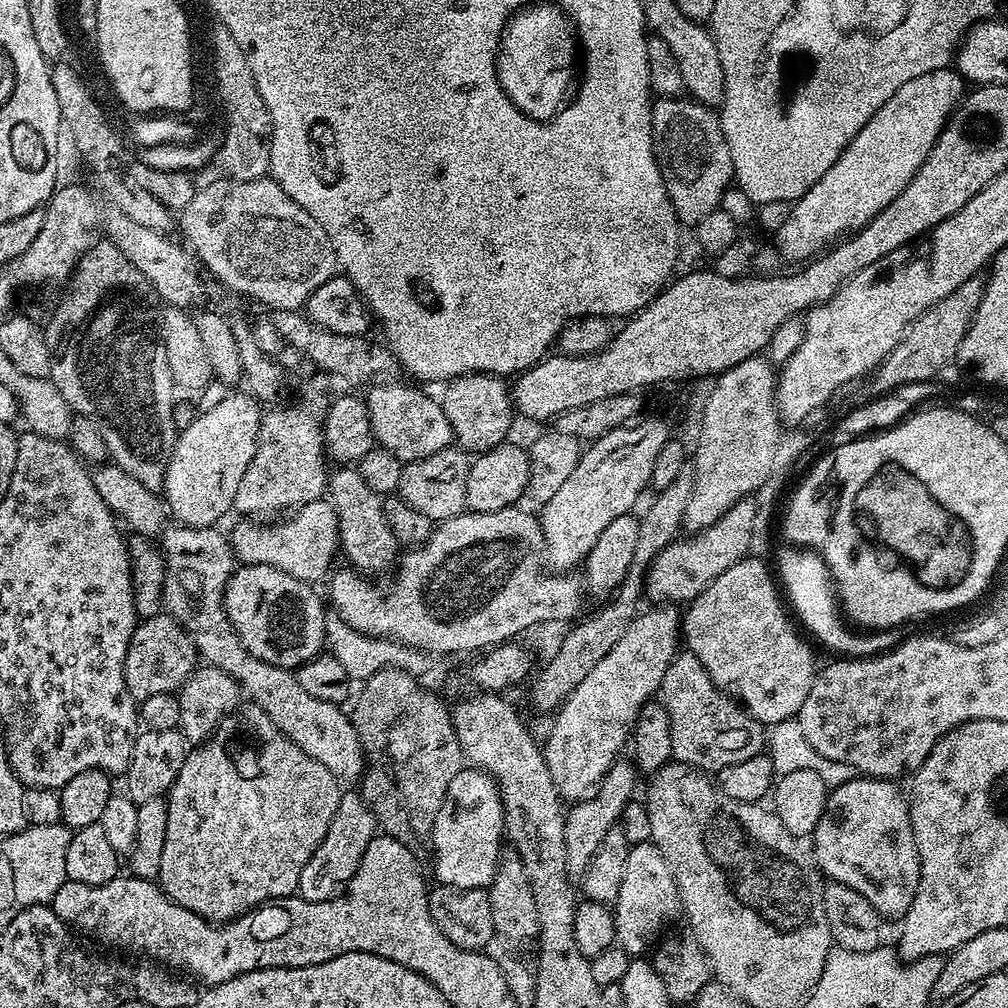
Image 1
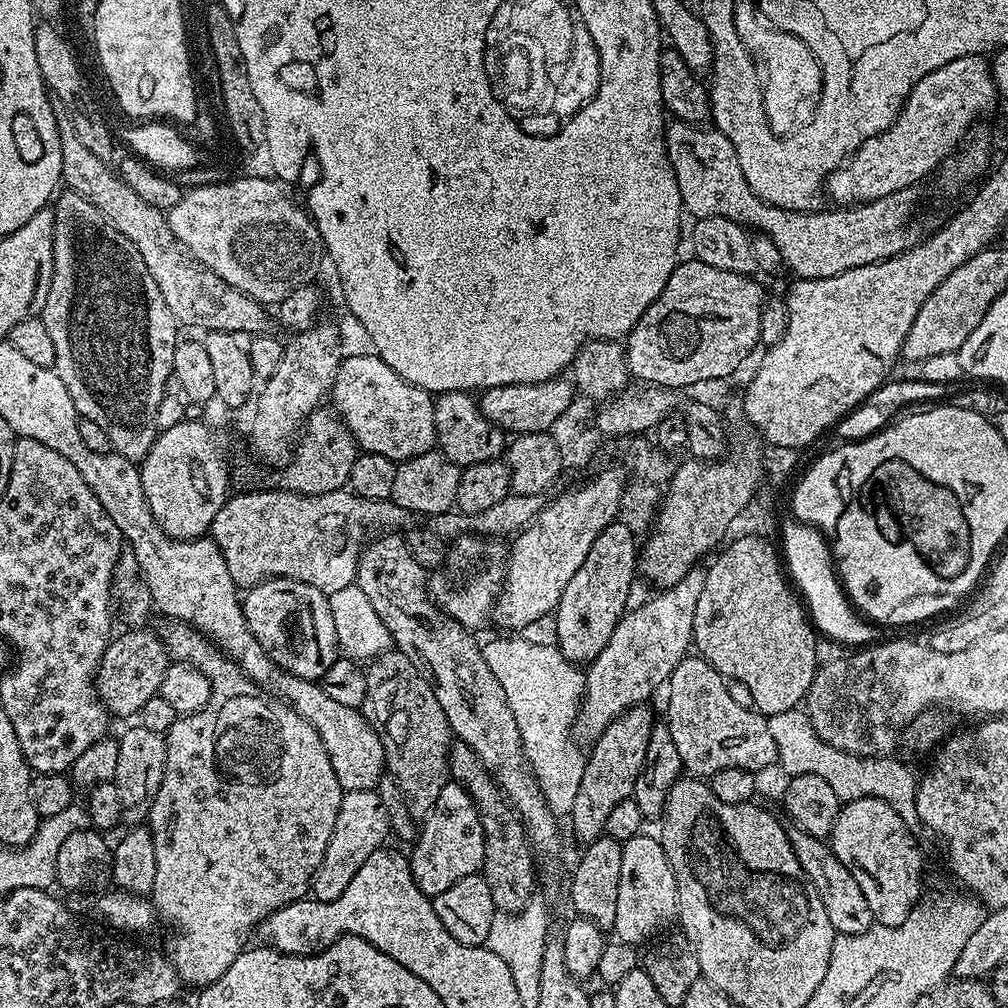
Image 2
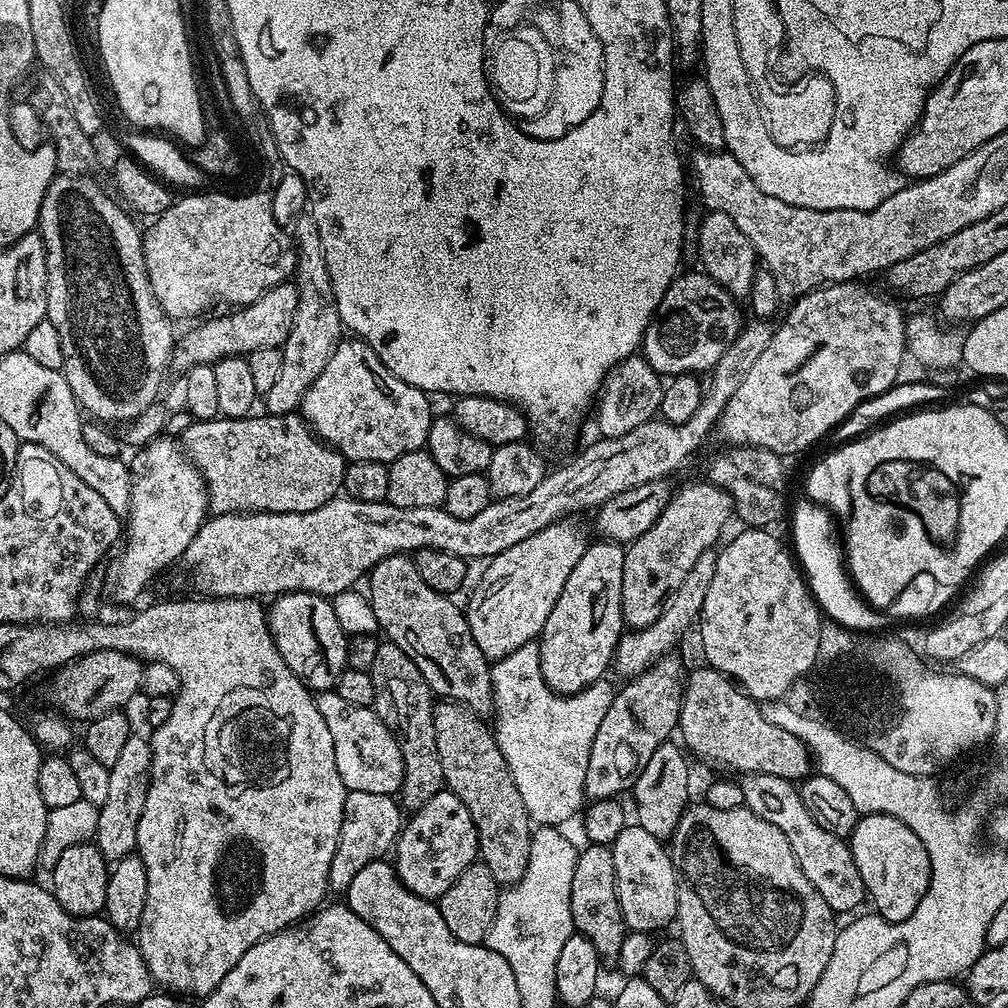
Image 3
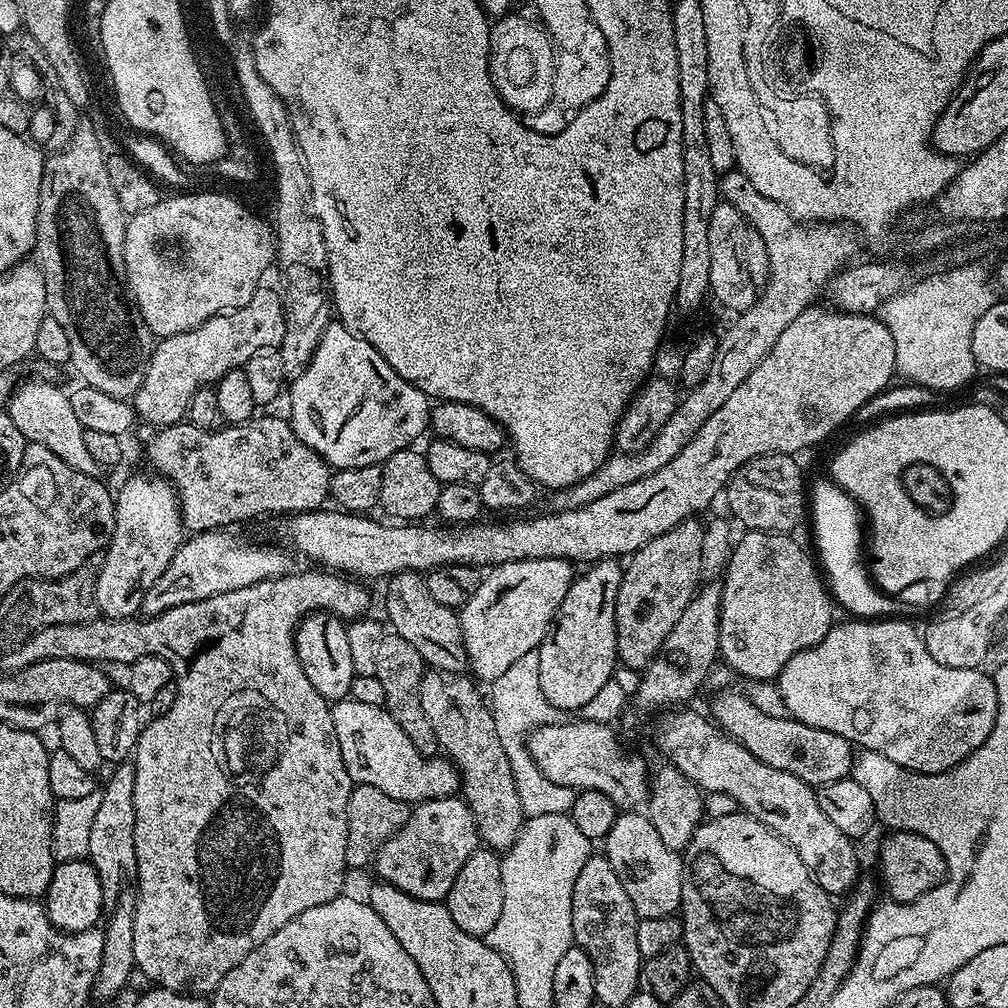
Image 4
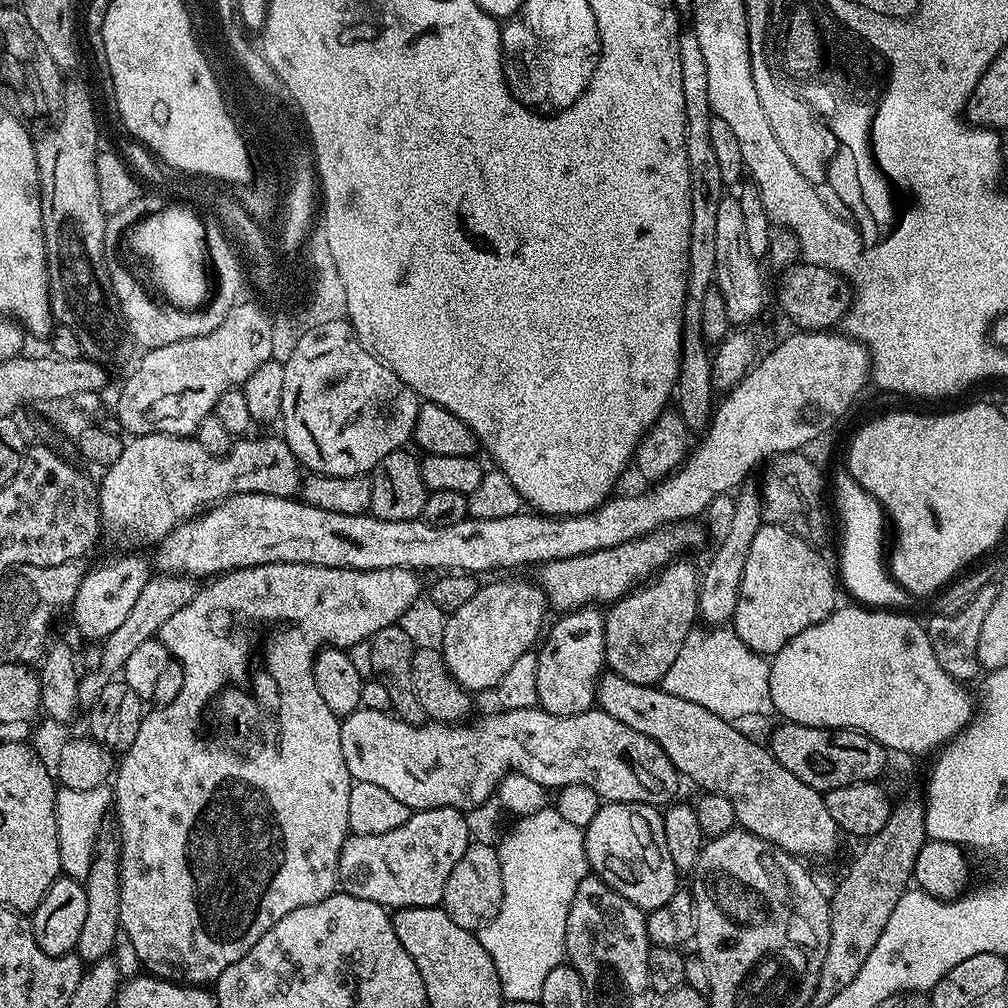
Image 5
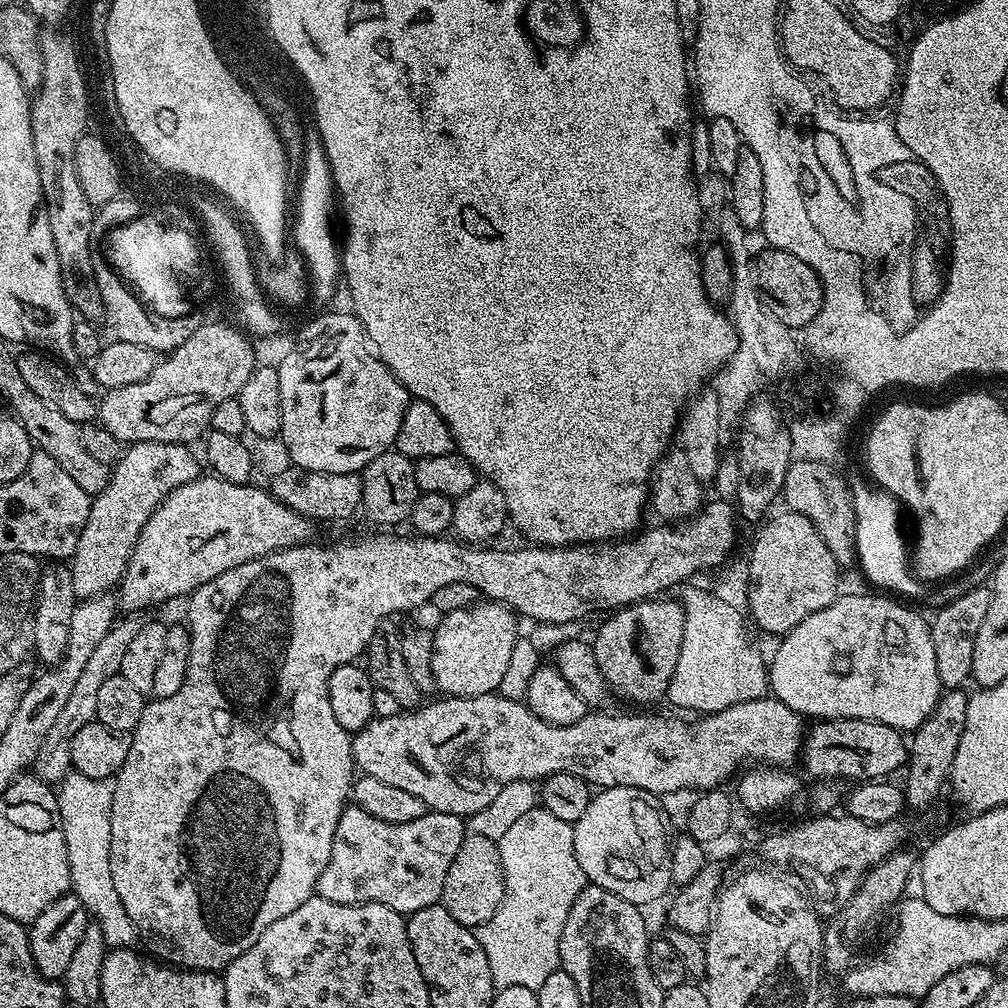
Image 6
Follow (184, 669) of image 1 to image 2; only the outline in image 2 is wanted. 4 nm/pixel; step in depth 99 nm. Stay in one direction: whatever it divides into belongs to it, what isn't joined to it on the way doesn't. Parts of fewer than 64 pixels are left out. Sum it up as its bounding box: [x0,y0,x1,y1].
[94,627,170,717]

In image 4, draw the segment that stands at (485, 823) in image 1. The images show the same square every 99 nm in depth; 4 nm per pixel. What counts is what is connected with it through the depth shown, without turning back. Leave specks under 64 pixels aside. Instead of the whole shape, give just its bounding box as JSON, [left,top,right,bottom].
[374,796,482,902]

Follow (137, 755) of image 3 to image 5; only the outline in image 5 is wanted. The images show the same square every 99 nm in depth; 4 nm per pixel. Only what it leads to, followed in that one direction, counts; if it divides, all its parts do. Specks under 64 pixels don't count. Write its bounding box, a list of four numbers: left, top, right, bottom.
[75,835,120,966]

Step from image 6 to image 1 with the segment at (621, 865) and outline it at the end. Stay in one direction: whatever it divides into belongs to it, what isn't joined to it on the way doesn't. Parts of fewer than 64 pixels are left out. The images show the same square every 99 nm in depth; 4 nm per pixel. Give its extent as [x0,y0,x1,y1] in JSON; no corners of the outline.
[614,842,681,958]

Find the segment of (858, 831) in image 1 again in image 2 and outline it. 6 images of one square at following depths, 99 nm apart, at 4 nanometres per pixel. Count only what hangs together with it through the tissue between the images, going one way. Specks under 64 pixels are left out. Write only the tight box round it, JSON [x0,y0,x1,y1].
[832,796,924,928]

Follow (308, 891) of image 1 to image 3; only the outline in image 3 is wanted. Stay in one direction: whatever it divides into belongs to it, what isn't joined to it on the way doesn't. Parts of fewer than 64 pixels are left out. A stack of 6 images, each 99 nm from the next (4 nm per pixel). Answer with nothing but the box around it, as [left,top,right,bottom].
[328,790,402,893]

